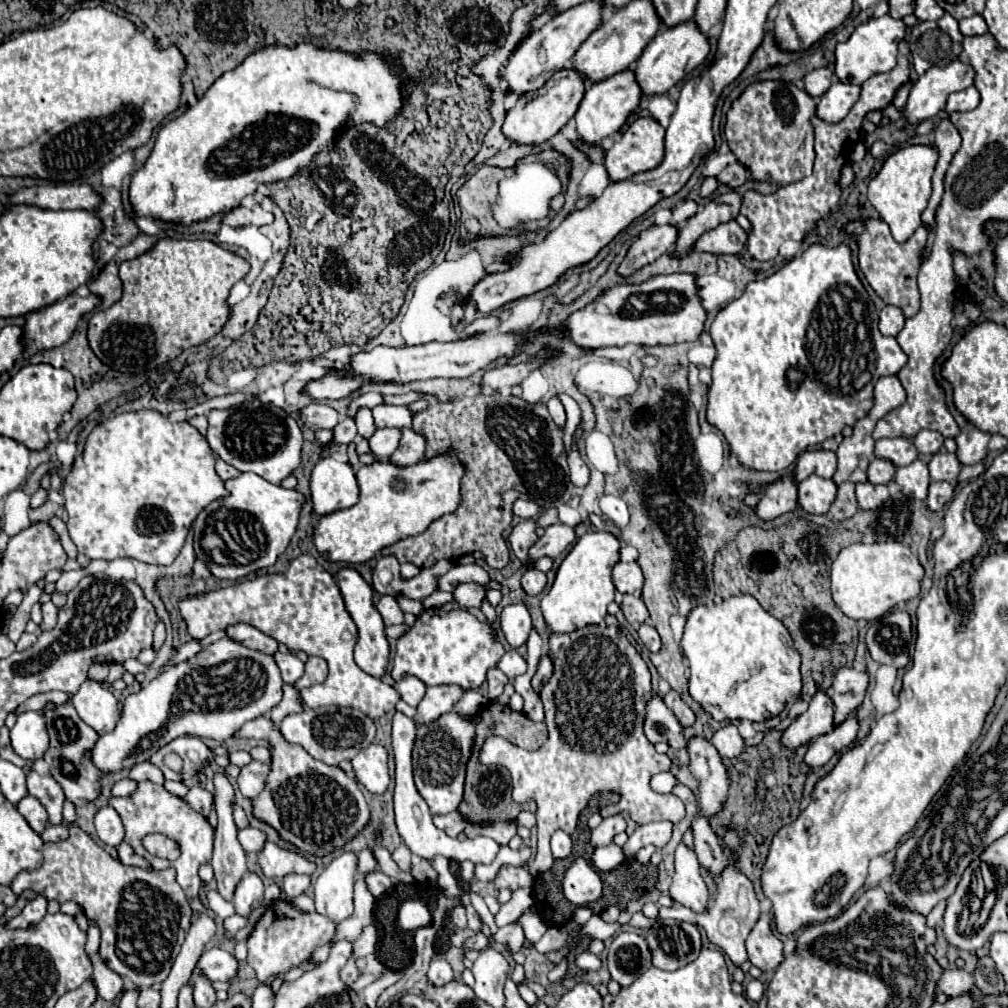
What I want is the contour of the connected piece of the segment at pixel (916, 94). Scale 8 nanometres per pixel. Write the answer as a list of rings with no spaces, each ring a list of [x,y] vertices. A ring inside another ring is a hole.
[[[958,58],[952,60],[948,66],[938,68],[934,66],[918,82],[912,86],[908,96],[904,116],[910,124],[918,124],[928,120],[944,110],[946,98],[952,92],[966,90],[974,84],[974,70],[972,66],[960,62]]]

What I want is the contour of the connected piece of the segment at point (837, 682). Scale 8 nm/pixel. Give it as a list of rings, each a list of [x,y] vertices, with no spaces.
[[[840,668],[832,682],[832,702],[834,702],[834,724],[848,720],[864,700],[868,688],[868,674],[856,672],[854,668]]]

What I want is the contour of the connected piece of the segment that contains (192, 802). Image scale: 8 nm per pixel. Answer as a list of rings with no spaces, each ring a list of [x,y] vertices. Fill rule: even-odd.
[[[194,786],[194,788],[190,788],[190,792],[188,792],[188,796],[184,798],[184,802],[186,802],[190,808],[194,808],[196,812],[208,816],[210,810],[212,810],[212,804],[214,804],[214,794],[208,792],[208,790],[202,788],[202,786]]]

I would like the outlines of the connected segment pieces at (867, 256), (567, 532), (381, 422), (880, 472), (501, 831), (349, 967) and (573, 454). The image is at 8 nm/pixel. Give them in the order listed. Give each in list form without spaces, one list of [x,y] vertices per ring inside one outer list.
[[[860,218],[850,220],[842,226],[846,234],[850,234],[860,250],[860,270],[864,272],[868,284],[874,288],[874,292],[886,302],[902,308],[904,316],[914,316],[920,310],[920,298],[918,298],[918,286],[916,286],[916,274],[922,264],[922,248],[926,246],[928,232],[924,226],[920,226],[908,242],[898,244],[890,228],[884,220],[878,218]]]
[[[554,524],[548,526],[544,536],[538,538],[536,544],[532,544],[532,548],[528,550],[528,558],[530,558],[530,568],[544,556],[556,558],[564,552],[564,548],[574,540],[574,528],[566,526],[566,524]]]
[[[376,406],[372,408],[376,428],[408,428],[412,426],[412,412],[406,406]]]
[[[874,458],[868,466],[868,482],[872,484],[888,484],[892,478],[894,478],[894,464],[888,462],[888,460],[882,460],[882,458]]]
[[[494,822],[486,826],[478,826],[478,834],[494,838],[500,846],[506,846],[508,840],[516,834],[516,822]]]
[[[350,958],[350,960],[348,960],[348,964],[340,970],[340,980],[342,980],[342,982],[346,982],[346,984],[350,984],[350,982],[354,982],[356,978],[358,978],[358,968],[356,968],[354,960]]]
[[[578,424],[576,432],[574,432],[574,438],[572,438],[572,450],[568,454],[568,466],[570,466],[570,480],[574,482],[574,486],[578,488],[584,488],[588,484],[588,478],[590,478],[590,470],[586,466],[586,462],[582,460],[580,456],[580,450],[578,450],[578,440],[580,436],[584,434],[582,426]]]

